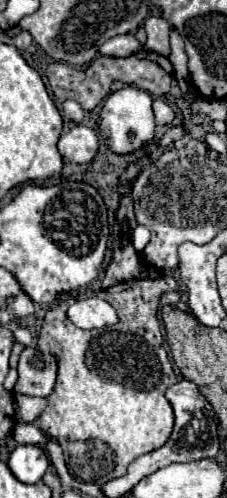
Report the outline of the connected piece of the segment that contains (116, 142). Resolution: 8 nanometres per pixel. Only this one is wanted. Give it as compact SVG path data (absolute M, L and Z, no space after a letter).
M125 86L117 92L113 92L99 114L99 130L107 142L107 146L115 152L115 154L131 154L135 150L139 150L143 144L151 142L155 136L155 116L153 116L153 108L151 108L151 96L145 90L139 90L135 86Z

